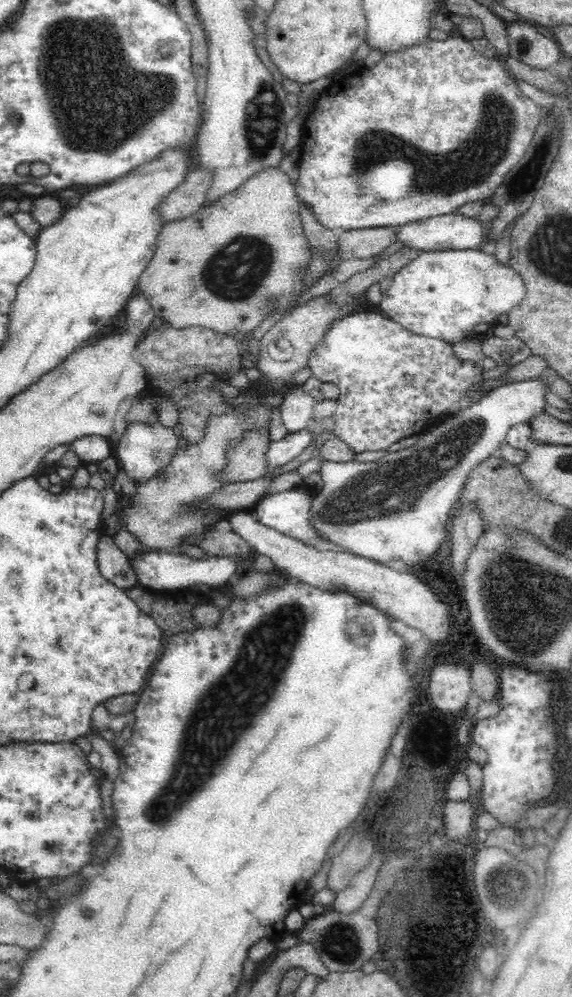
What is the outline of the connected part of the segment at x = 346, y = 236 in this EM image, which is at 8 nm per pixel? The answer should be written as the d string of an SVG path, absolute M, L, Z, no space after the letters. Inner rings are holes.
M394 228L349 230L339 236L337 247L345 258L374 257L394 244Z

